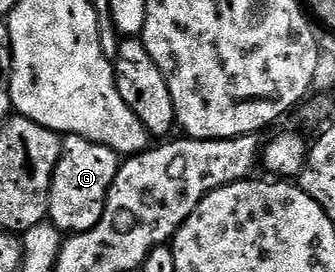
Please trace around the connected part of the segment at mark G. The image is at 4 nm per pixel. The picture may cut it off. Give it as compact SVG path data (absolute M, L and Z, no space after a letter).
M78 134L64 135L61 140L59 164L51 180L48 221L65 236L82 234L95 228L95 224L99 224L103 216L111 184L121 163L122 159L116 152L103 144L92 142Z

